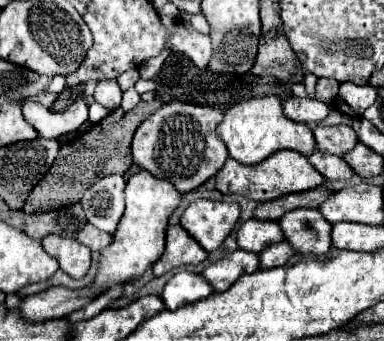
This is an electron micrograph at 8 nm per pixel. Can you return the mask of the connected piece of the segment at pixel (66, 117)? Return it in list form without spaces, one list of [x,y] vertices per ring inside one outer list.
[[[85,98],[75,100],[63,112],[51,112],[33,100],[25,100],[21,106],[23,106],[25,120],[43,138],[59,138],[63,134],[77,132],[87,122],[87,114],[89,114],[89,106],[87,106]]]

